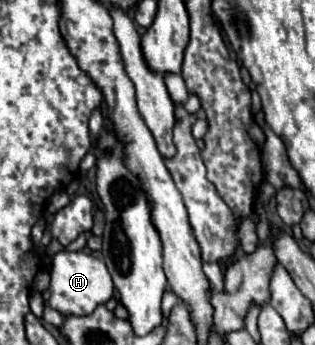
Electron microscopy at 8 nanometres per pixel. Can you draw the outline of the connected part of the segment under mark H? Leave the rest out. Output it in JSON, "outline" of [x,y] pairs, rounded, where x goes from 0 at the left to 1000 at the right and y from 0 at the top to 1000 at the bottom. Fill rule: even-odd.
{"outline":[[[190,728],[165,751],[165,791],[159,791],[159,867],[152,884],[197,913],[286,913],[311,884],[330,884],[362,855],[362,826],[337,762],[298,739],[260,728]]]}

